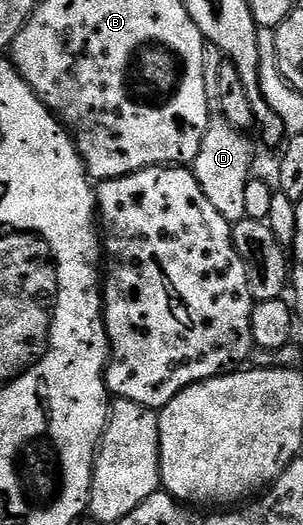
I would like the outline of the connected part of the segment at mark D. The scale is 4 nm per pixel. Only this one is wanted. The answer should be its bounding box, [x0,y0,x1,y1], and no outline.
[193,125,252,221]

